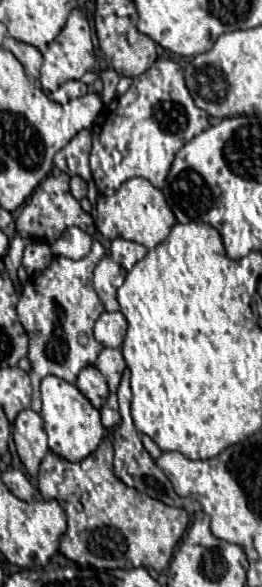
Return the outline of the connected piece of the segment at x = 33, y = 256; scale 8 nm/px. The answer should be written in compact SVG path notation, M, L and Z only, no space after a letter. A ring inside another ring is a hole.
M30 242L24 248L24 256L22 256L22 266L26 270L28 276L36 276L40 272L44 272L48 268L48 262L52 262L54 254L50 250L48 244L40 244L40 242Z

